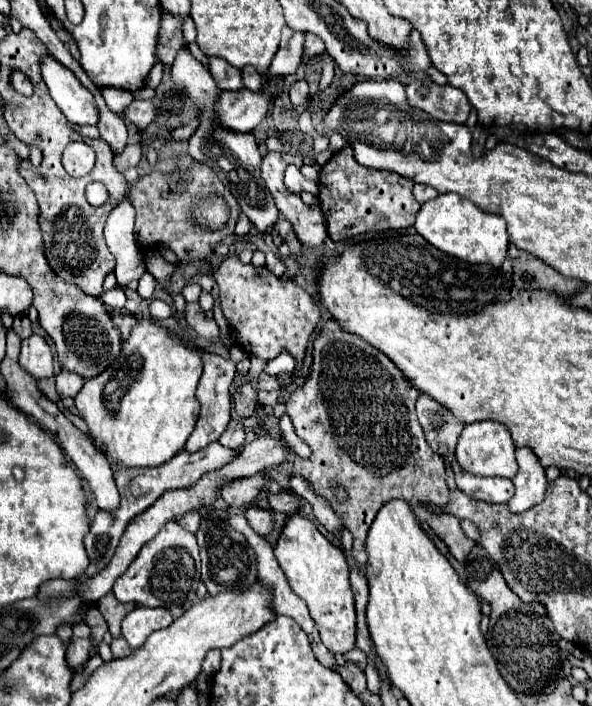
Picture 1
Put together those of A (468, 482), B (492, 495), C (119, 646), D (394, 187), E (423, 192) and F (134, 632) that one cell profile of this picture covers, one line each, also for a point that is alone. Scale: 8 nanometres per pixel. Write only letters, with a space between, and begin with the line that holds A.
A B
C
D
E
F

